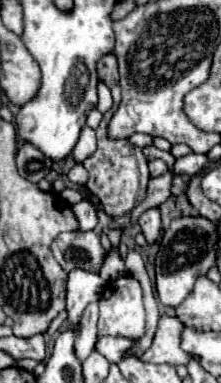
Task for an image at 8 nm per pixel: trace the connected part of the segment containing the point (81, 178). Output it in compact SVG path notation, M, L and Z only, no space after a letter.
M77 163L71 170L69 170L67 178L74 184L84 186L88 180L88 172L83 168L81 163Z

